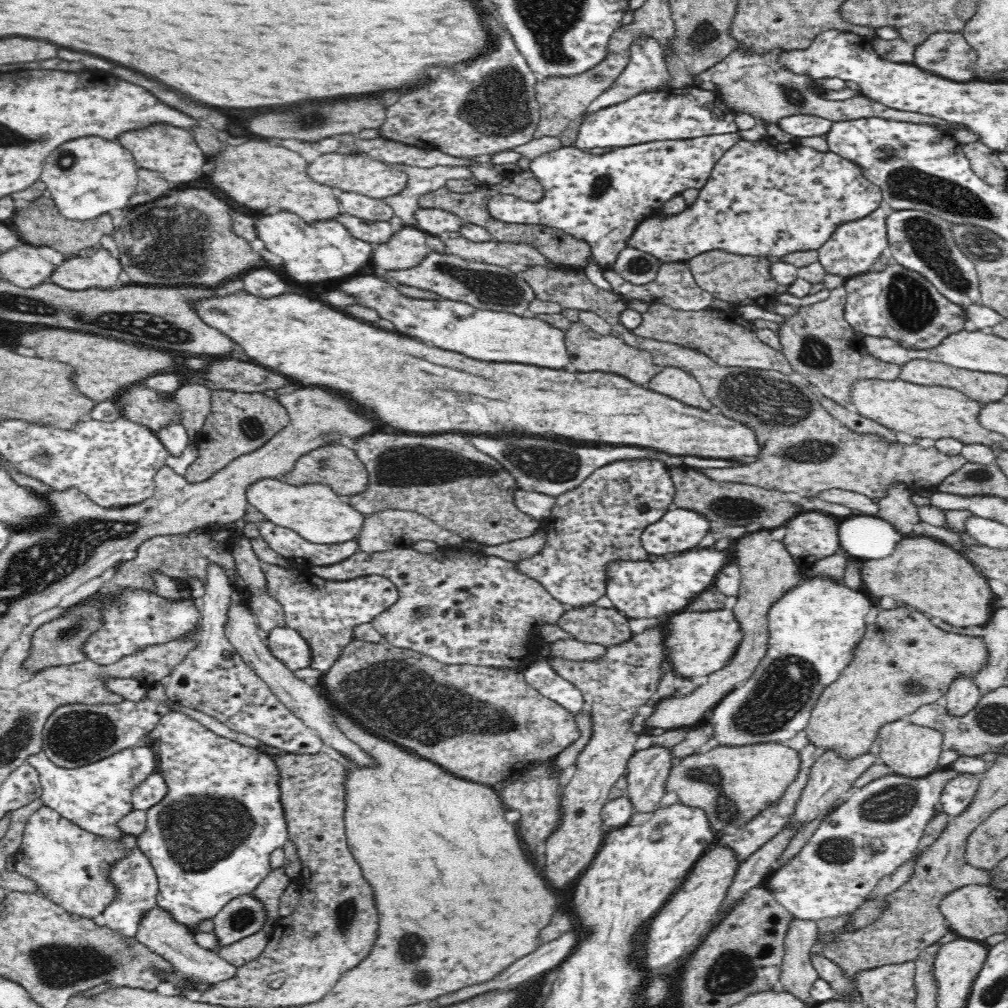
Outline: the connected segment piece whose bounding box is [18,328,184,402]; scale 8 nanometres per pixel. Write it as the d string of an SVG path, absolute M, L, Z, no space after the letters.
M34 330L34 332L24 332L20 334L18 342L26 348L34 348L40 358L54 358L64 364L70 364L73 368L73 384L88 398L94 402L112 401L130 385L143 382L150 375L160 373L177 373L180 368L176 364L184 362L174 362L172 356L156 352L156 350L146 350L138 348L134 344L102 338L102 336L92 336L92 334L80 334L80 332L70 332L70 330Z

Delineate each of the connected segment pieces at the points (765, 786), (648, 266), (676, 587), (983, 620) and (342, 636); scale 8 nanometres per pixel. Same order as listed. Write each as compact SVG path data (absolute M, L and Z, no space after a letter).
M759 742L747 745L716 746L708 752L674 760L665 782L665 792L674 792L684 806L701 808L716 832L723 831L728 824L733 824L736 828L744 826L767 806L776 804L781 799L786 787L796 778L800 766L798 752L781 743Z
M628 246L619 252L612 270L618 272L627 282L642 285L656 280L662 263L655 256Z
M713 545L706 548L695 547L684 553L666 558L651 558L643 561L612 561L605 568L605 595L610 598L614 609L622 613L626 619L657 618L669 613L680 613L686 610L688 603L700 592L712 587L716 574L731 561L733 550L716 550Z
M924 533L903 536L892 556L862 561L861 572L870 594L902 600L920 613L940 618L956 628L984 627L992 618L988 578L959 551Z
M265 564L262 569L265 574L265 586L267 586L265 591L284 609L287 628L296 630L309 643L312 650L310 667L323 673L330 670L334 662L342 656L346 646L355 640L356 626L372 623L399 597L398 589L384 577L329 581L314 575L305 575L294 568L286 569L278 565Z

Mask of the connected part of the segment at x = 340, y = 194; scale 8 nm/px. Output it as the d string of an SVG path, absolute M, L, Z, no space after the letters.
M339 189L334 191L342 213L372 221L388 221L396 216L392 208L384 203L382 199L369 198L352 191L346 192Z

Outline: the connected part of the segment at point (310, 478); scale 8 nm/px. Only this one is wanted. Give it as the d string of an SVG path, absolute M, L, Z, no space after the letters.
M326 444L326 446L320 446L320 448L311 450L300 457L292 470L285 474L284 481L296 486L304 483L323 484L329 486L336 494L346 497L366 490L369 476L364 464L356 456L354 448L346 448L346 446L340 446L340 444L332 444L332 446Z

